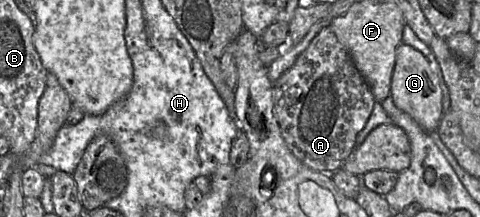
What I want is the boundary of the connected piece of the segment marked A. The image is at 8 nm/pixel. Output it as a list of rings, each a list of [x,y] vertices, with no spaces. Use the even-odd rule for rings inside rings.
[[[329,25],[312,40],[294,64],[272,83],[272,101],[274,116],[289,150],[307,167],[329,174],[341,169],[356,148],[356,137],[365,127],[376,102],[349,52]]]

